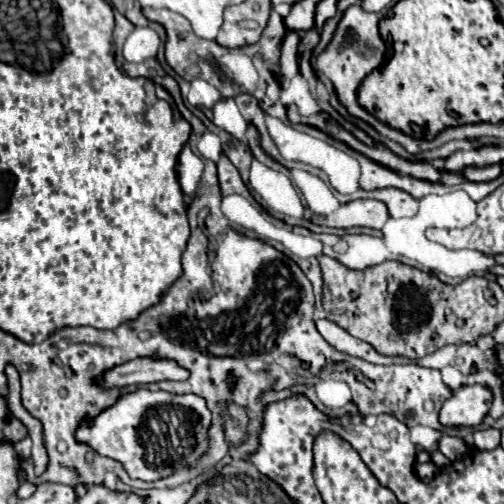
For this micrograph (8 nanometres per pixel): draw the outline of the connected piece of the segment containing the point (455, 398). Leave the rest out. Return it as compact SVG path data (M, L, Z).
M464 385L440 409L444 427L478 427L492 405L492 391L486 385Z

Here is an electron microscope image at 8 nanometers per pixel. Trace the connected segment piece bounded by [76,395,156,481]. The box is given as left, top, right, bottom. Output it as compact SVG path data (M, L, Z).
M122 395L116 405L104 409L96 421L92 425L82 425L78 431L76 431L76 439L82 441L82 443L88 443L94 451L98 451L100 455L106 455L106 457L112 457L116 461L120 461L126 471L130 473L130 477L134 479L144 479L144 481L156 481L156 469L152 465L146 465L144 457L144 443L138 435L138 429L134 427L128 427L128 425L142 425L142 419L140 421L132 421L130 415L128 415L128 407L130 407L130 401L134 401L136 395Z

